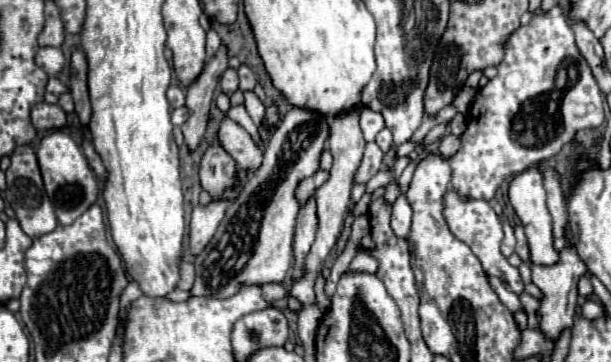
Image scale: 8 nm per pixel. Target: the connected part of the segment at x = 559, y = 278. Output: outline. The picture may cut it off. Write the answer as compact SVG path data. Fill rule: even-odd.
M568 247L564 251L560 251L560 261L552 267L540 267L540 265L534 265L532 261L528 261L530 269L532 269L532 283L536 283L542 293L544 293L544 299L540 303L540 331L542 335L556 343L560 333L564 329L570 329L572 327L572 321L574 321L574 307L576 307L576 299L578 299L578 277L586 273L586 265L582 263L582 259L578 257L576 249L574 247Z

